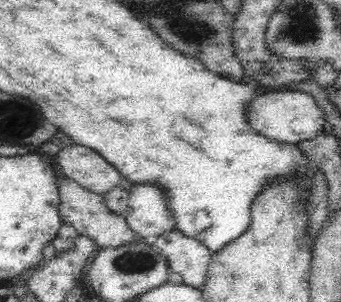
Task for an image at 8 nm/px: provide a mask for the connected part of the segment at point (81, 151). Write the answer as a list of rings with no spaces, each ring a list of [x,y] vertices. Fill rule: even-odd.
[[[83,145],[67,146],[56,155],[56,163],[63,175],[72,178],[83,189],[100,195],[110,193],[120,183],[120,172],[110,165],[98,152]]]

